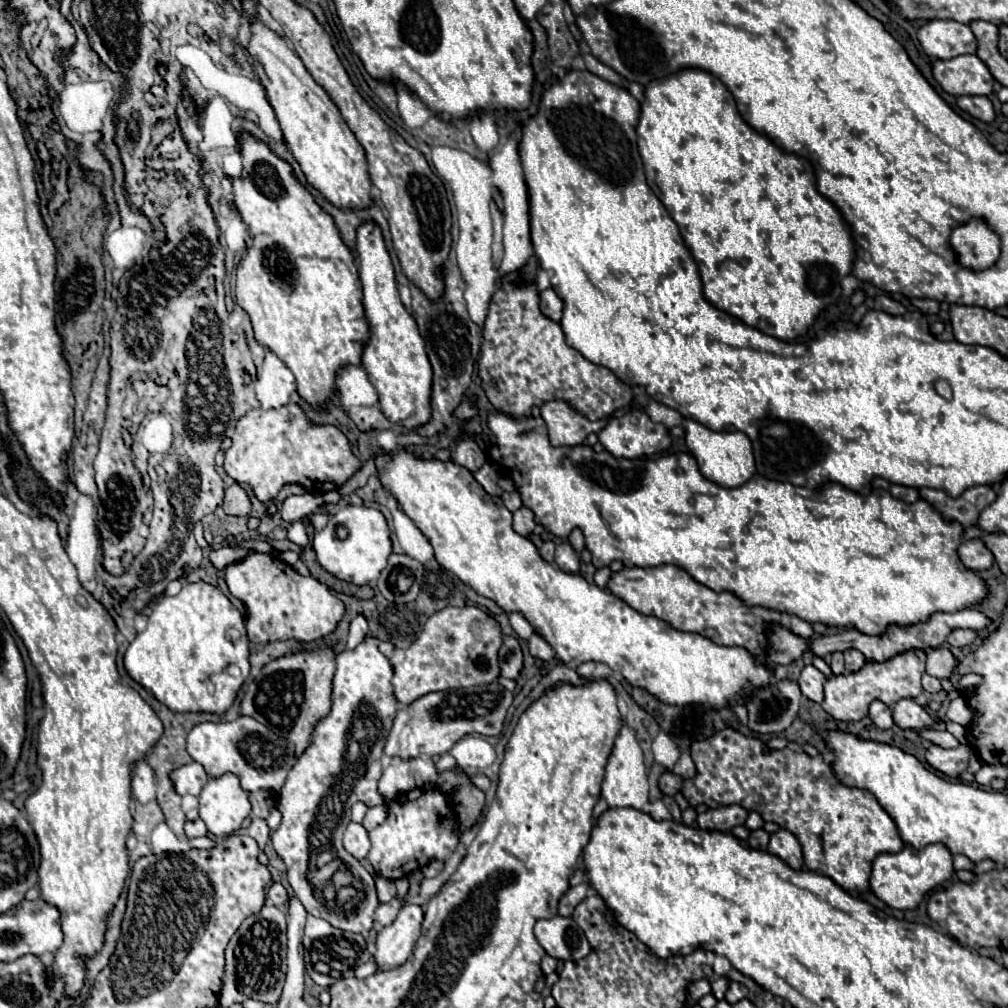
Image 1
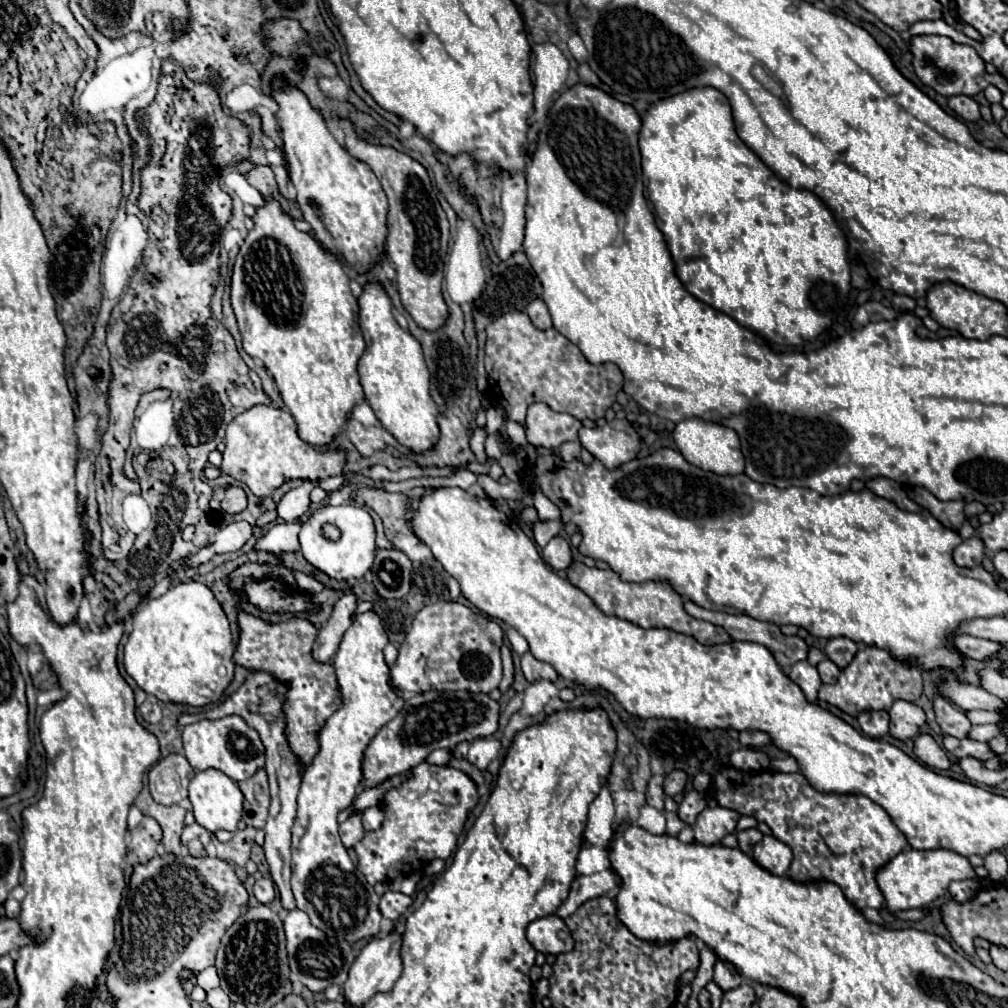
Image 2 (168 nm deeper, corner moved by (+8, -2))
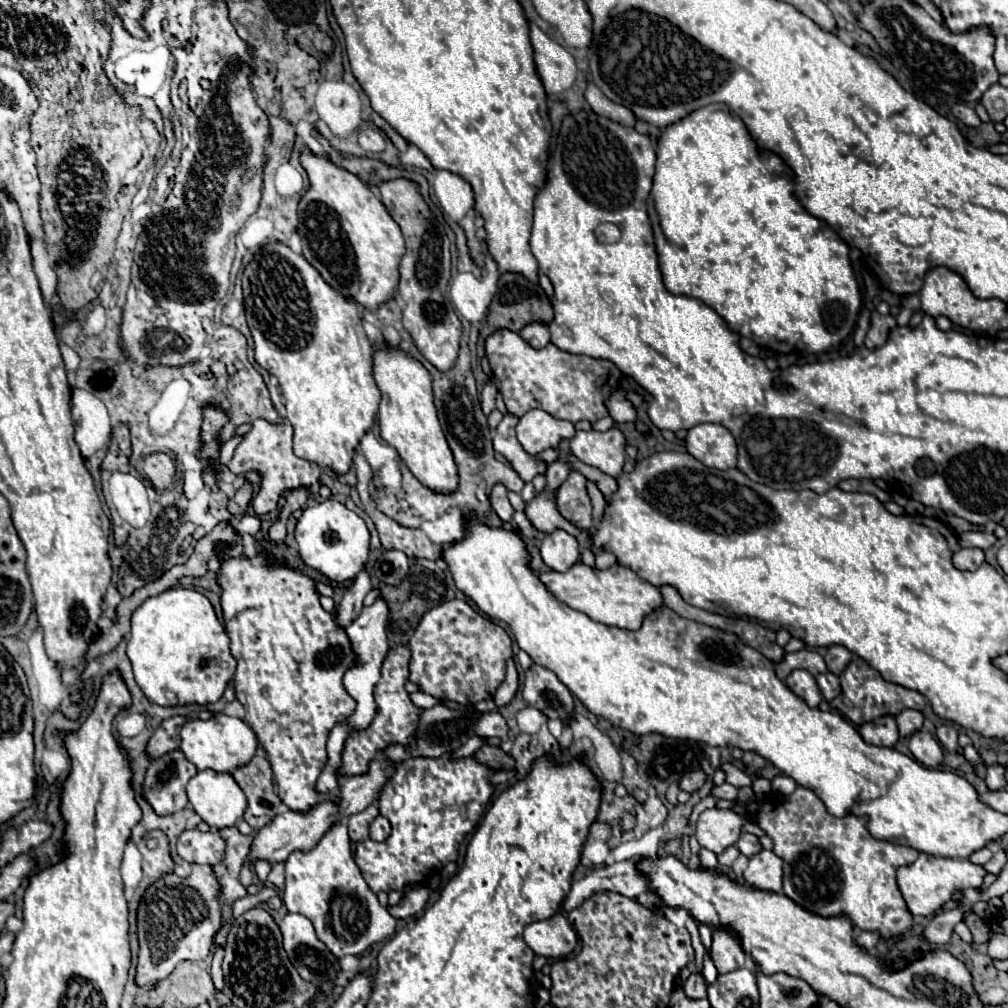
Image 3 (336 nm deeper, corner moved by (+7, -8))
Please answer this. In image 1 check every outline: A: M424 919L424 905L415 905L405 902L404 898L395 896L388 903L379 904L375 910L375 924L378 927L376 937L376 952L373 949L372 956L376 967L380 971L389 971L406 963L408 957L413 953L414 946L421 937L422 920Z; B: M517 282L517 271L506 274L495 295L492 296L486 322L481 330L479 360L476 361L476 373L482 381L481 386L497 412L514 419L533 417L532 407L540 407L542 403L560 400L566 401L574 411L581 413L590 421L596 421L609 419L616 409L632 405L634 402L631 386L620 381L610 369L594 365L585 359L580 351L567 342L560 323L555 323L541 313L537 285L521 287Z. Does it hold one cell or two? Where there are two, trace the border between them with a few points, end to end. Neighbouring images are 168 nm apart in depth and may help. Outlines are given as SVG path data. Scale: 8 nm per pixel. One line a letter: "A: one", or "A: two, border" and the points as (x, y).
A: two, border (405, 902), (391, 922), (378, 927)
B: one

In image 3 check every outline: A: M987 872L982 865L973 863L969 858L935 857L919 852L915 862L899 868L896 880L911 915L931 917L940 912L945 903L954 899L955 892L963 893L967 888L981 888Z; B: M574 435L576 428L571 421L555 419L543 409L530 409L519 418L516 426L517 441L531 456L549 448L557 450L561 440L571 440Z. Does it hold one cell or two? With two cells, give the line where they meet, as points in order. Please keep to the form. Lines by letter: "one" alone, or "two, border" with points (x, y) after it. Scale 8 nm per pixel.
A: one
B: one

